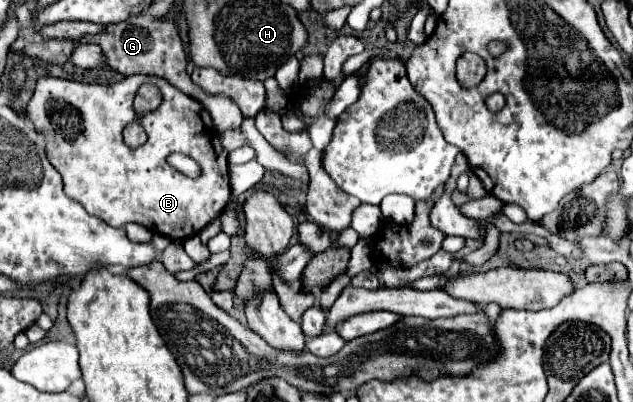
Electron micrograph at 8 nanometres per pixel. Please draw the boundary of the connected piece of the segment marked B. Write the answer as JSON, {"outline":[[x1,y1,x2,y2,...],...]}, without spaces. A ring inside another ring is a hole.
{"outline":[[130,75,122,81,108,85,78,83,70,79,40,77,30,103,26,105,26,119,32,121,34,129,46,137,46,157,52,167,62,175,64,193,90,213,104,219,110,227,124,227,124,223,140,223,152,233,170,239,188,239,198,235,210,221,214,221,230,199,230,175,228,175,228,153,220,143,220,133,210,119,210,113,192,97,184,95,166,79,154,79,154,75],[142,83,154,83,162,91,162,103,158,109,138,115,132,107,134,95],[132,121,138,121,146,135,146,147,128,147,122,139,122,131],[172,153,182,153,192,157,200,165,200,177,190,179,176,171,166,159]]}

